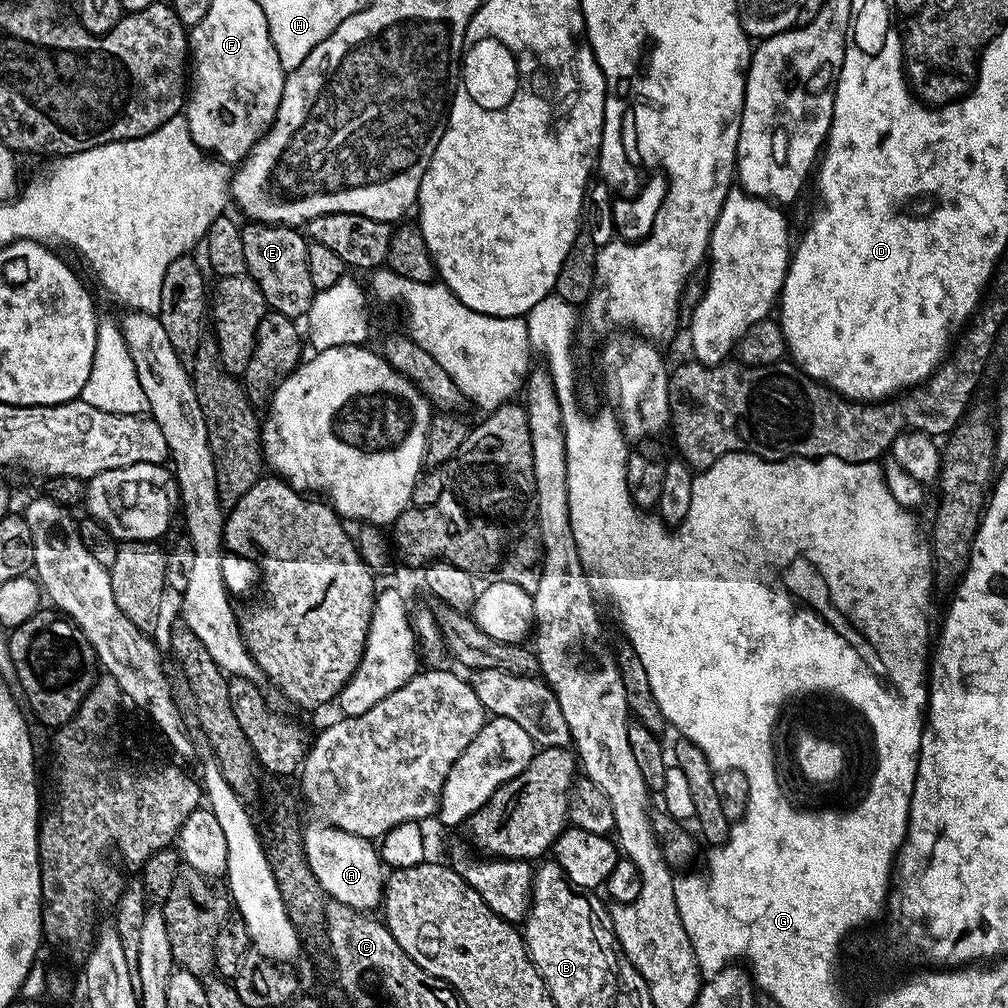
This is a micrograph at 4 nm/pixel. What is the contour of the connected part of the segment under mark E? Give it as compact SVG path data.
M245 223L240 229L242 246L246 253L248 275L262 290L265 305L278 314L286 314L299 321L307 317L317 290L310 282L307 250L309 241L299 227L286 224Z

